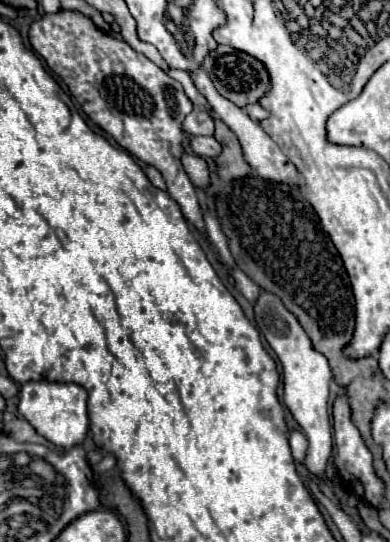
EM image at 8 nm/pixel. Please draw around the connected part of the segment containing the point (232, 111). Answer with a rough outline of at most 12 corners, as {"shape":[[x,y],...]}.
{"shape":[[203,68],[195,88],[237,136],[265,180],[297,184],[299,172],[257,122],[213,88]]}

